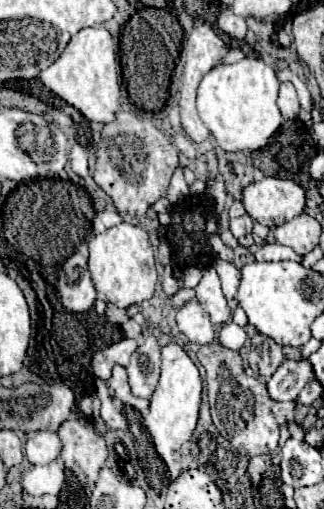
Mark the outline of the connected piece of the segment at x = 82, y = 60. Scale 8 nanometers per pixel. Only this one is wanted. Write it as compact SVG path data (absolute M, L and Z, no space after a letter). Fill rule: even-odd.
M88 27L78 31L62 55L40 73L40 81L56 93L60 99L64 99L68 105L76 107L88 121L98 123L110 123L114 121L114 115L118 111L118 99L120 99L120 85L122 85L122 67L118 61L118 55L114 51L114 43L110 33L104 27Z

